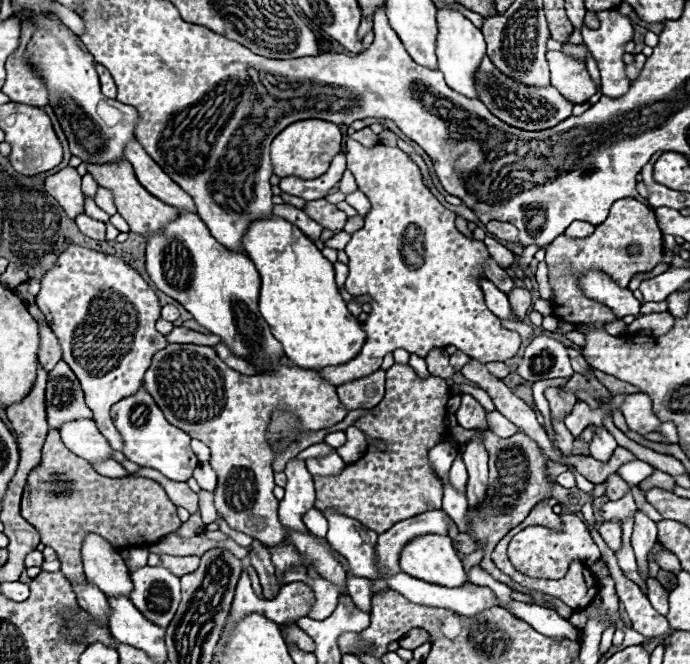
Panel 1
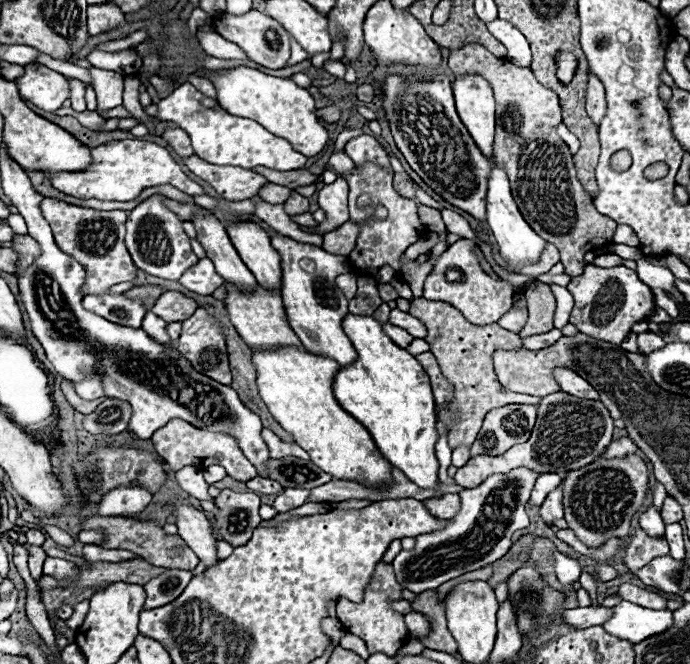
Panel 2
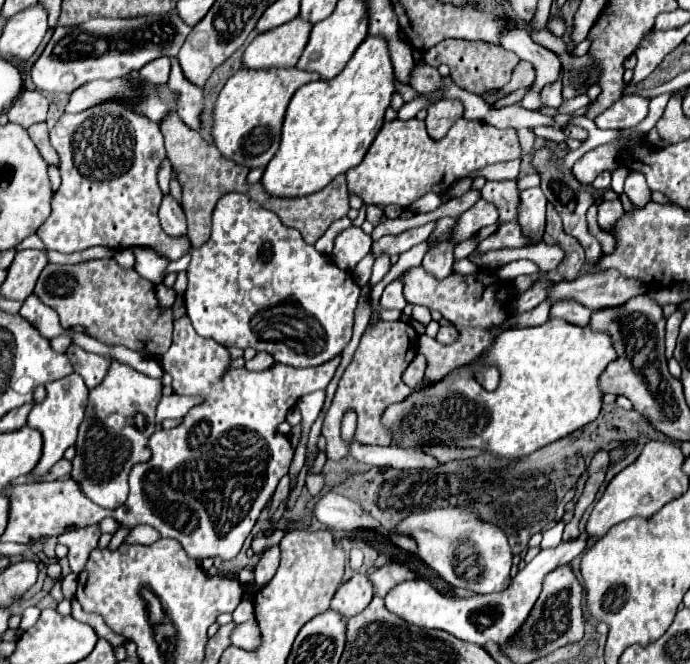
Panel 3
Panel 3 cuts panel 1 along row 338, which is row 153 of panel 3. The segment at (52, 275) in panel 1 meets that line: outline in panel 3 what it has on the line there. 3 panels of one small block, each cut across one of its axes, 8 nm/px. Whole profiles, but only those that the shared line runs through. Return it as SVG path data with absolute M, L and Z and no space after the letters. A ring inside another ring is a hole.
M106 102L98 104L80 114L64 114L50 130L50 142L60 156L60 174L62 186L54 194L52 214L38 228L38 236L44 242L46 250L56 250L64 254L80 252L90 246L106 246L110 250L126 250L126 248L152 248L166 254L170 260L178 260L190 248L188 238L170 238L164 234L158 208L162 200L162 192L158 188L158 168L166 158L164 140L158 124L150 122L144 116L134 114L126 104Z

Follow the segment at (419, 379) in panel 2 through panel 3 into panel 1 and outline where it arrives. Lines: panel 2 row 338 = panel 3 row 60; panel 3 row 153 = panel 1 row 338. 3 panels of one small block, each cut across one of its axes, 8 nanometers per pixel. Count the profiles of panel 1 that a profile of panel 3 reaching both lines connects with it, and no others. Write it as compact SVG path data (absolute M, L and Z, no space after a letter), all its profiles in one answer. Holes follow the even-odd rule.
M278 216L256 220L244 236L244 248L262 276L262 290L260 290L260 304L258 304L260 314L270 324L272 334L282 342L284 352L294 366L320 370L328 366L346 364L348 360L358 356L366 340L362 324L358 322L358 318L350 314L344 298L338 292L332 262L322 256L316 244L308 240L308 236L300 232L300 228L296 228L294 224Z

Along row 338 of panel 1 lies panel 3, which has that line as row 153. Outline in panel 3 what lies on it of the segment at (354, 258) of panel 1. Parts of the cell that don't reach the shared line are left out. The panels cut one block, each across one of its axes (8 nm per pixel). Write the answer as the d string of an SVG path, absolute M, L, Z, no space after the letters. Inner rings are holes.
M416 118L408 122L394 120L382 126L364 160L356 168L348 170L348 192L360 196L364 204L398 204L408 208L426 192L442 194L456 180L466 178L474 170L516 158L520 158L516 130L498 130L482 120L460 118L450 132L436 142L428 136L424 122Z

